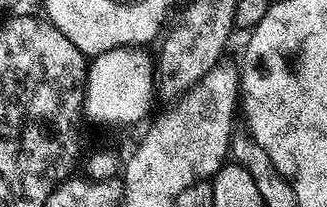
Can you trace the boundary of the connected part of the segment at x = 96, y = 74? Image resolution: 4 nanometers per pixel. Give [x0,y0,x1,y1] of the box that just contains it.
[83,47,154,125]

